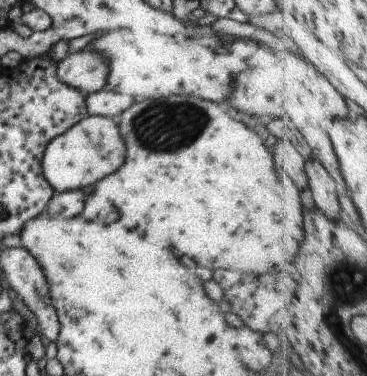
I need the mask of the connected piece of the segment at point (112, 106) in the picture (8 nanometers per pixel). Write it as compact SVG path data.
M107 87L86 95L88 115L118 118L128 106L132 106L137 99L118 93Z

